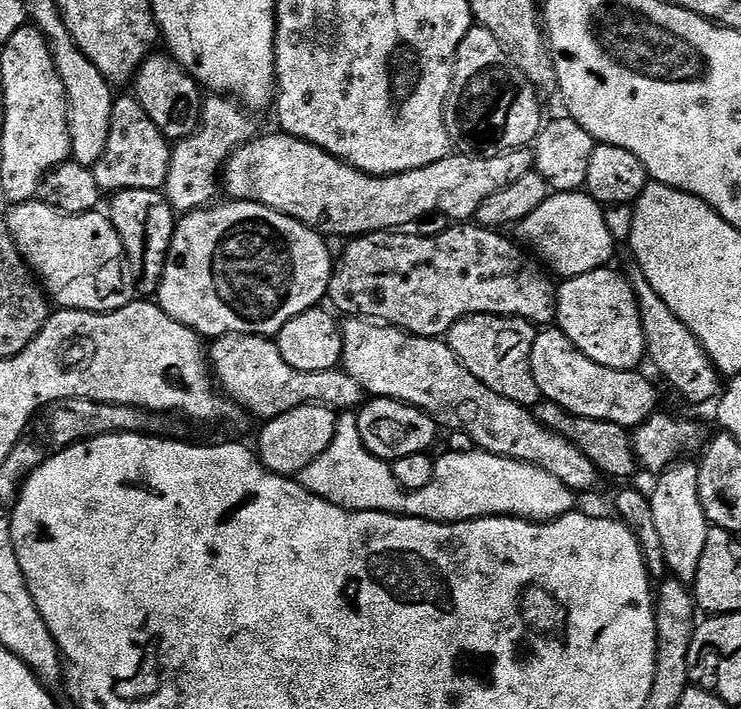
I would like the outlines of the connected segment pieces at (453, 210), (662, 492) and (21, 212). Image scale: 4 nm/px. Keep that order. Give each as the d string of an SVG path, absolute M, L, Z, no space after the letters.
M259 135L249 144L244 144L228 159L222 173L222 188L229 192L233 201L249 200L286 214L306 227L323 234L325 237L344 236L355 238L368 236L372 232L390 232L404 230L415 220L428 216L431 212L440 211L449 216L452 222L468 222L475 217L478 206L498 190L518 182L522 174L533 171L536 166L536 153L531 147L515 148L512 152L503 152L497 156L465 156L453 154L434 166L424 166L422 170L404 172L400 176L370 176L351 168L349 164L331 156L330 153L306 142L296 136Z
M677 462L655 477L656 485L650 491L654 510L654 527L662 541L664 567L675 579L689 586L695 585L698 562L702 562L702 550L706 550L706 538L710 525L702 498L698 494L699 467L692 462Z
M43 202L18 204L6 216L10 234L18 246L33 273L38 277L45 293L56 300L61 309L73 308L79 312L117 312L119 308L131 304L136 296L136 287L132 285L132 271L128 265L128 256L107 215L100 216L99 211L87 212L81 216L65 216L57 208L51 208Z

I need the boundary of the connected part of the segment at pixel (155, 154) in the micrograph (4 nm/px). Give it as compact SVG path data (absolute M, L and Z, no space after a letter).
M117 95L112 101L110 142L106 144L106 154L91 170L104 194L126 190L160 190L168 177L172 149L173 145L164 137L162 130L150 122L135 95Z

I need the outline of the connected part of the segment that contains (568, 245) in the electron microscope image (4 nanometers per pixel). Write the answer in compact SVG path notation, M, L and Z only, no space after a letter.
M584 190L549 195L548 200L534 210L534 214L515 225L515 232L515 239L533 257L543 261L549 273L557 277L560 275L560 278L590 274L599 268L609 267L618 248L617 240L606 227L604 208Z

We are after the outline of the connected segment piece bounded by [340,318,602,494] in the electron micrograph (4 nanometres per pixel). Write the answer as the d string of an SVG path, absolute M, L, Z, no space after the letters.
M367 318L345 319L340 333L344 355L343 371L348 372L350 378L354 378L354 382L358 382L358 386L362 386L369 397L385 396L391 400L401 400L404 404L413 404L415 408L422 409L431 420L435 420L441 429L466 434L479 451L505 456L546 470L551 476L558 478L558 482L562 482L577 494L590 491L602 480L602 473L596 469L594 462L590 462L590 458L586 458L586 454L582 454L582 450L578 450L578 446L566 442L566 438L554 434L549 428L543 428L529 409L510 402L494 394L494 390L482 386L482 382L478 382L478 378L474 378L474 374L466 370L464 363L448 349L443 339L414 336L411 332L381 326Z

